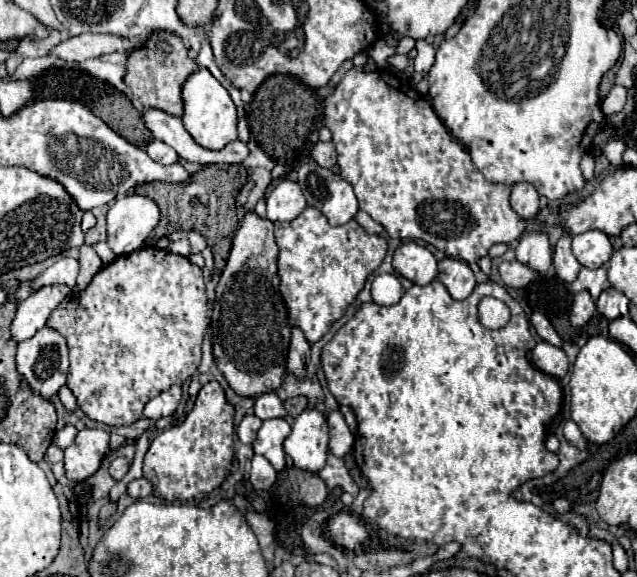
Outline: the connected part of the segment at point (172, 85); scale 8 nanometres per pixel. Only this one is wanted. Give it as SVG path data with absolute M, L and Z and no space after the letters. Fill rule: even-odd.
M158 32L152 34L146 42L144 48L130 52L128 56L128 72L126 72L126 86L130 88L132 96L144 106L144 108L160 108L172 116L182 116L184 114L184 100L182 100L182 86L188 80L190 74L194 74L198 70L196 60L192 60L188 56L188 48L184 46L184 42L172 34L172 32ZM160 42L168 42L170 44L170 52L158 52L158 44Z

